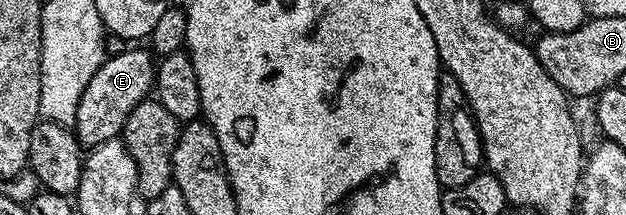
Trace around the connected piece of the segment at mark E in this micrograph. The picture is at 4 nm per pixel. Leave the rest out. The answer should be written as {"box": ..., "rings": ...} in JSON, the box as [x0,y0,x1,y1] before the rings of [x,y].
{"box":[72,46,156,146],"rings":[[[130,46],[123,52],[107,55],[100,70],[92,74],[92,82],[84,86],[84,94],[80,94],[80,106],[76,106],[76,118],[72,125],[72,131],[80,145],[93,146],[115,139],[126,125],[126,119],[132,114],[132,110],[136,110],[140,101],[151,95],[156,60],[143,48]]]}

